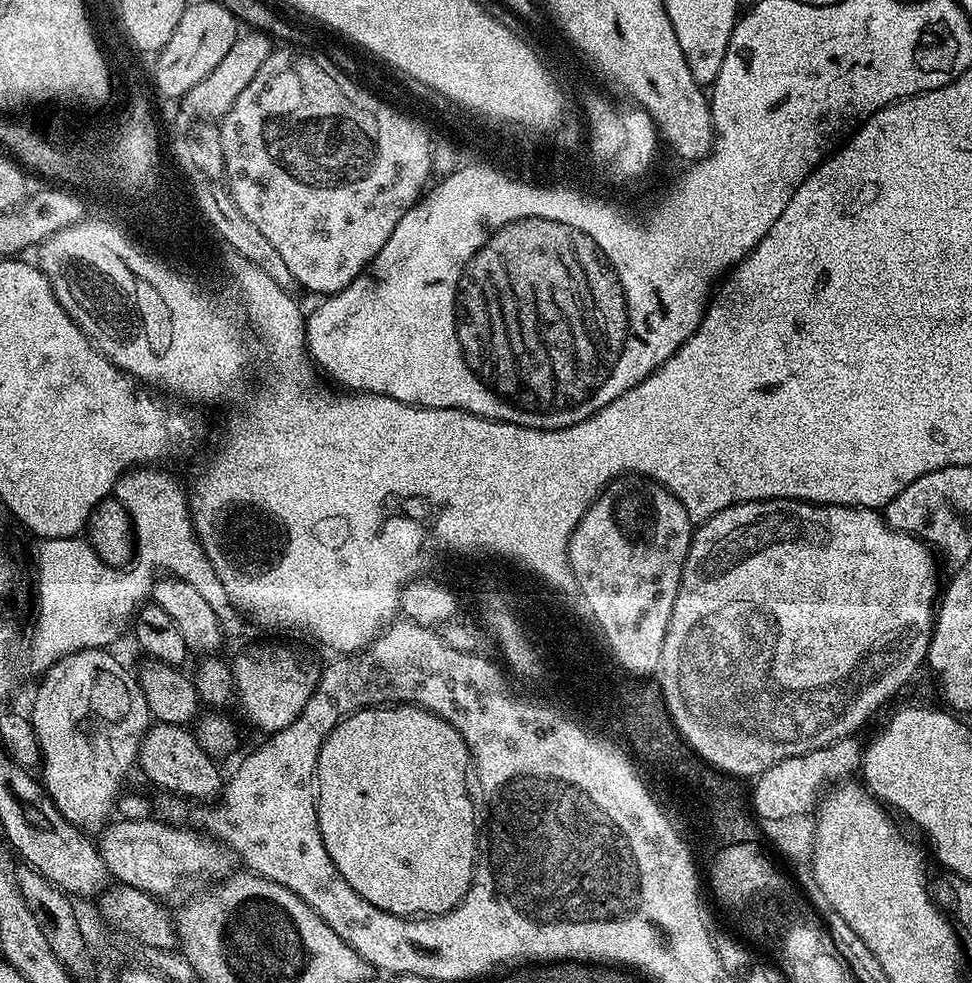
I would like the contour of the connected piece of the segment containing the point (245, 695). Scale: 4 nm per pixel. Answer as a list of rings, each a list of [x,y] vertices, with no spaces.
[[[258,644],[233,659],[233,676],[237,699],[247,718],[258,728],[271,734],[294,722],[312,696],[319,680],[319,667],[284,646]]]

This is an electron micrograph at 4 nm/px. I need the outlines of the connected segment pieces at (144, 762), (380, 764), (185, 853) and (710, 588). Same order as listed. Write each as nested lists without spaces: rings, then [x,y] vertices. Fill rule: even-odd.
[[[153,723],[140,742],[139,771],[144,771],[158,787],[170,791],[168,793],[192,802],[211,801],[208,799],[221,791],[222,776],[220,780],[220,768],[216,764],[219,763],[199,744],[195,731],[179,724]]]
[[[410,704],[373,706],[362,708],[341,720],[335,730],[324,740],[322,750],[318,754],[314,777],[318,830],[322,834],[326,854],[330,854],[338,874],[342,874],[342,878],[346,878],[349,886],[362,898],[366,898],[366,902],[370,902],[370,906],[378,906],[378,910],[395,916],[427,918],[441,916],[457,908],[464,901],[468,887],[472,885],[472,875],[478,871],[476,808],[472,805],[471,794],[468,793],[468,780],[470,784],[470,757],[462,734],[458,734],[458,730],[454,730],[454,726],[450,722],[438,718],[433,712],[425,712],[424,709]]]
[[[120,818],[117,821],[99,833],[98,847],[109,873],[115,879],[117,876],[120,884],[140,888],[155,898],[165,898],[178,895],[195,880],[208,880],[211,876],[227,878],[234,871],[232,849],[195,827],[180,828],[184,826],[160,818],[142,821]]]
[[[748,500],[745,504],[730,506],[703,521],[692,534],[692,545],[688,548],[680,575],[678,598],[670,614],[666,638],[662,642],[658,669],[661,694],[679,739],[684,740],[716,772],[732,778],[755,778],[760,775],[756,768],[765,772],[786,758],[825,748],[827,744],[856,734],[887,700],[894,699],[911,682],[912,675],[920,667],[925,667],[938,607],[938,593],[942,588],[942,580],[940,584],[936,577],[935,559],[937,557],[925,541],[911,532],[892,528],[874,508],[809,504],[806,500]]]

